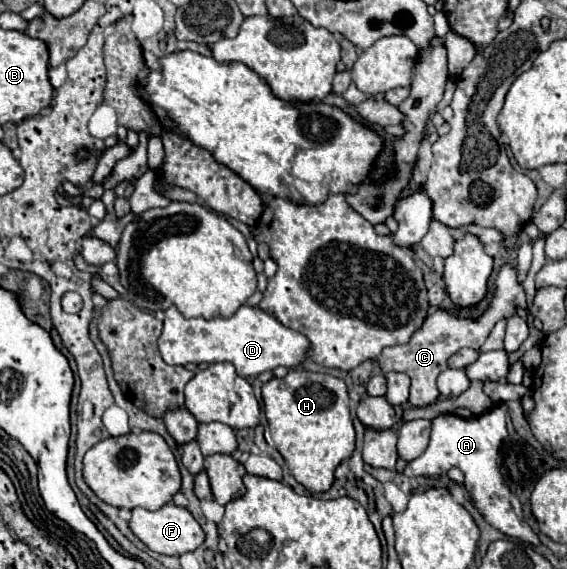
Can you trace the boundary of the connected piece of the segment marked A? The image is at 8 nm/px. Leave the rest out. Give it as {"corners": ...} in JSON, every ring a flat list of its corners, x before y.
{"corners":[[504,402,494,404,488,412,474,416,474,418,460,418,454,414,440,414,432,420,432,432,430,432,430,444,426,452,412,460,404,474,406,476,438,476,446,474,450,468,458,468,464,472,464,488,470,492,472,504,480,510,484,520,500,530,506,536,520,538,524,542,530,542,534,546,540,544,538,536,532,532,532,528,524,522,524,518,518,514,518,498,510,492,506,486,506,480,498,468,498,448,502,440,508,436,506,430,506,416,508,406]]}

